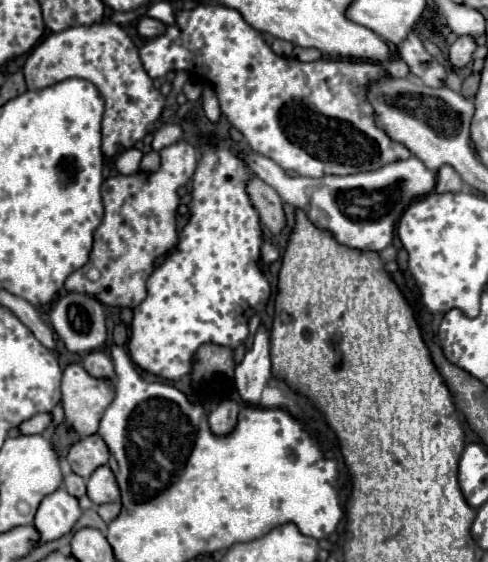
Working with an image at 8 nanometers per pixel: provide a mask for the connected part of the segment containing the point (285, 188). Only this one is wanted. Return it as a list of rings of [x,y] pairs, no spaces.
[[[243,149],[237,153],[247,167],[261,177],[267,185],[271,185],[283,201],[291,203],[293,207],[305,209],[309,219],[317,223],[321,229],[329,229],[335,233],[337,241],[355,247],[355,249],[369,249],[369,251],[383,251],[387,245],[393,243],[395,231],[397,231],[397,221],[405,213],[405,209],[429,195],[435,189],[435,173],[429,171],[417,157],[409,157],[403,161],[389,163],[385,167],[379,167],[375,171],[365,171],[365,173],[355,173],[355,175],[327,175],[327,177],[287,177],[285,171],[273,163],[269,157]]]

